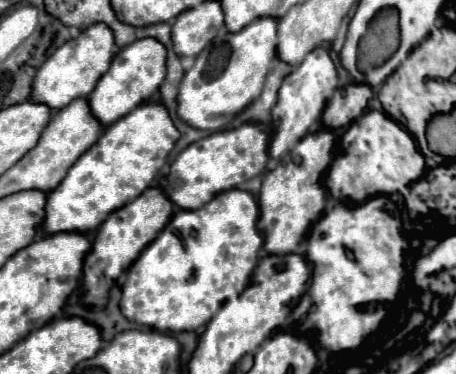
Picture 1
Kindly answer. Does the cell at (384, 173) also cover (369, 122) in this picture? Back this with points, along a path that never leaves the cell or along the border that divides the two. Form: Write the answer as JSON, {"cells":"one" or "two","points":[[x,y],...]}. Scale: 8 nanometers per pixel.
{"cells":"one","points":[[387,155],[378,150],[376,132]]}

